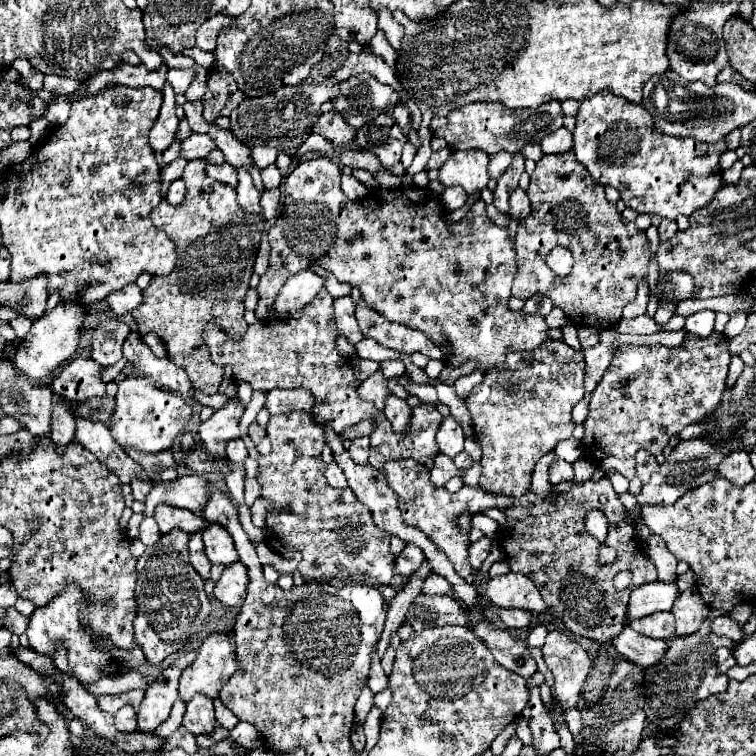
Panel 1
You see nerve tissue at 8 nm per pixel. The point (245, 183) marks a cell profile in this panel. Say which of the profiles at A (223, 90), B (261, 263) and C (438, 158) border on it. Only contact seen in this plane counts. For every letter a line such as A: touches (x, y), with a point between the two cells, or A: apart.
A: apart
B: apart
C: apart

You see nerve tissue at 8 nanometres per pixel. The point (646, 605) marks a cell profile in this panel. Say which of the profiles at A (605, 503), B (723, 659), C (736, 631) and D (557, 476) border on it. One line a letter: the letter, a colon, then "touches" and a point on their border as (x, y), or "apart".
A: touches (627, 607)
B: apart
C: apart
D: apart

